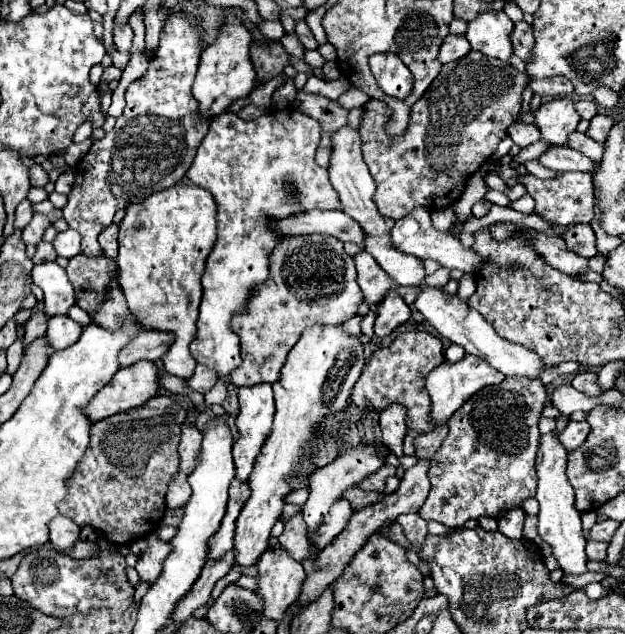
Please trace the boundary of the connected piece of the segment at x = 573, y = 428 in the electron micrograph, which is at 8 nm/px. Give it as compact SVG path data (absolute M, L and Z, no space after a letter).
M570 421L566 429L560 433L560 441L568 451L578 449L590 433L590 425L586 421Z

